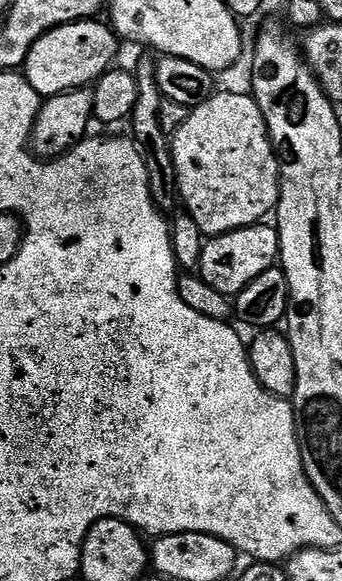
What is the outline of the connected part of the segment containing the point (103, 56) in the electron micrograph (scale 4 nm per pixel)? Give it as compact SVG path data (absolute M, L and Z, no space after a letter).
M86 20L56 26L48 30L31 48L25 57L23 73L31 88L42 99L53 98L65 90L89 88L102 78L106 70L114 65L119 39L104 21Z

